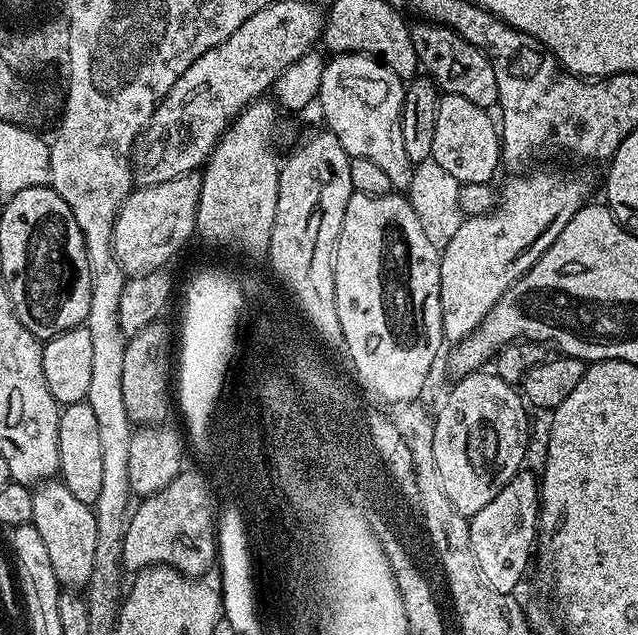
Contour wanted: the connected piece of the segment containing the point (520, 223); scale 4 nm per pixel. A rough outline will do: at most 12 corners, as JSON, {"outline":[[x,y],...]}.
{"outline":[[511,175],[441,250],[465,340],[582,209],[583,181]]}

